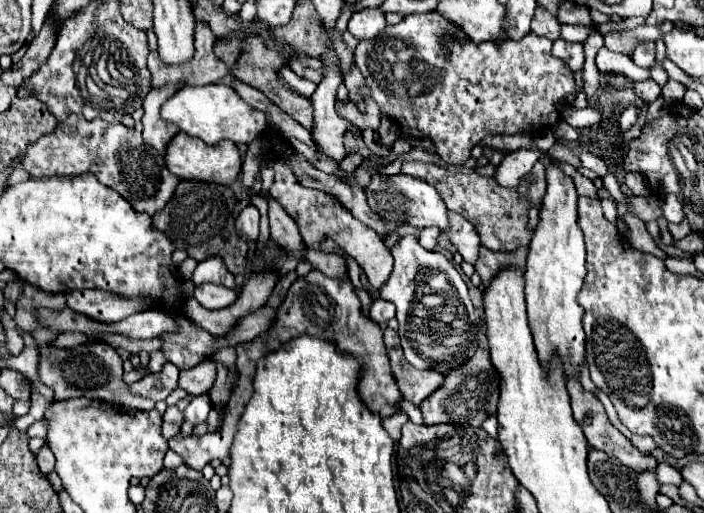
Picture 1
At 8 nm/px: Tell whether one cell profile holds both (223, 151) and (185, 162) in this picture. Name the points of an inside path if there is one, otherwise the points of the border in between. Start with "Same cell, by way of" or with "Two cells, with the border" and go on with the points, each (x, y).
Same cell, by way of (210, 165)

